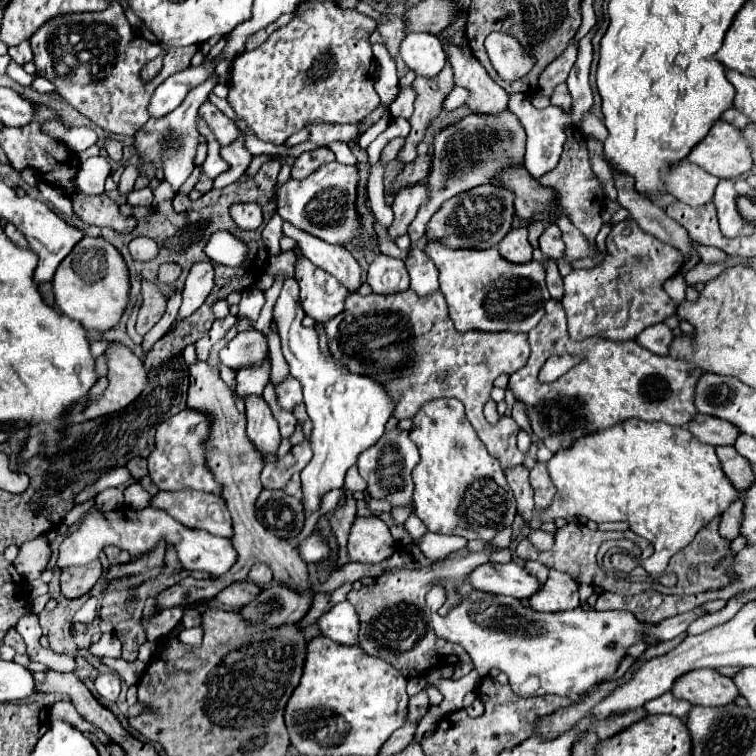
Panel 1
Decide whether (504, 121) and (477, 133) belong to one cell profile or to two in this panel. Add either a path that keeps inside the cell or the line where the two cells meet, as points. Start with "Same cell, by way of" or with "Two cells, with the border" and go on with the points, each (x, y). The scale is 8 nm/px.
Same cell, by way of (490, 130)

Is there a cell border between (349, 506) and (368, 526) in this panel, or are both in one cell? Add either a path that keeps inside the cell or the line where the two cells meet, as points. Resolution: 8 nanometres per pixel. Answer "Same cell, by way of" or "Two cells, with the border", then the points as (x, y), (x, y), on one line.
Two cells, with the border (349, 562), (346, 553), (346, 545), (350, 534), (350, 529), (352, 528), (353, 522), (355, 521), (355, 518), (357, 516)

